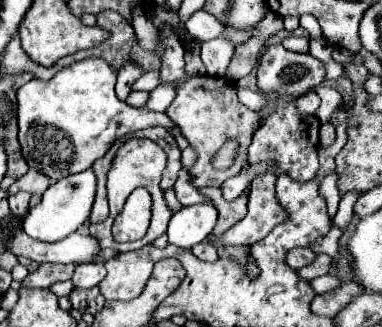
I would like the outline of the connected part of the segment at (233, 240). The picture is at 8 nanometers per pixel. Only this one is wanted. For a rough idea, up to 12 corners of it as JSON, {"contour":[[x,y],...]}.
{"contour":[[277,174],[249,186],[249,210],[213,244],[251,246],[287,220]]}

